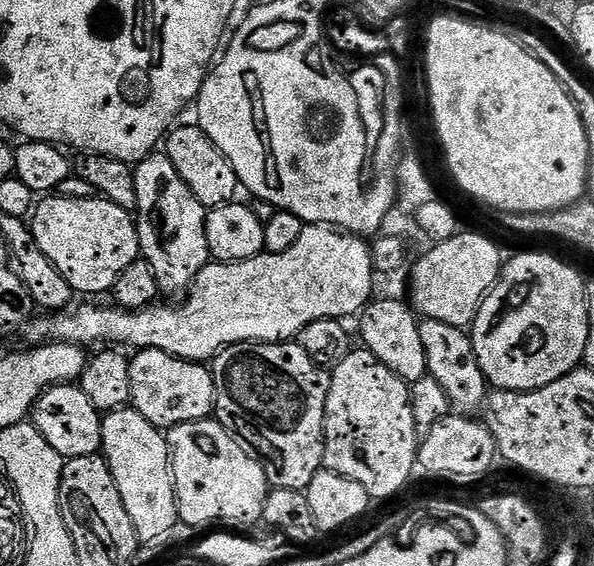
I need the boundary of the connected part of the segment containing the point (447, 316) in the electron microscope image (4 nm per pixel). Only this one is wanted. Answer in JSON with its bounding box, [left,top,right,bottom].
[410,230,505,329]

